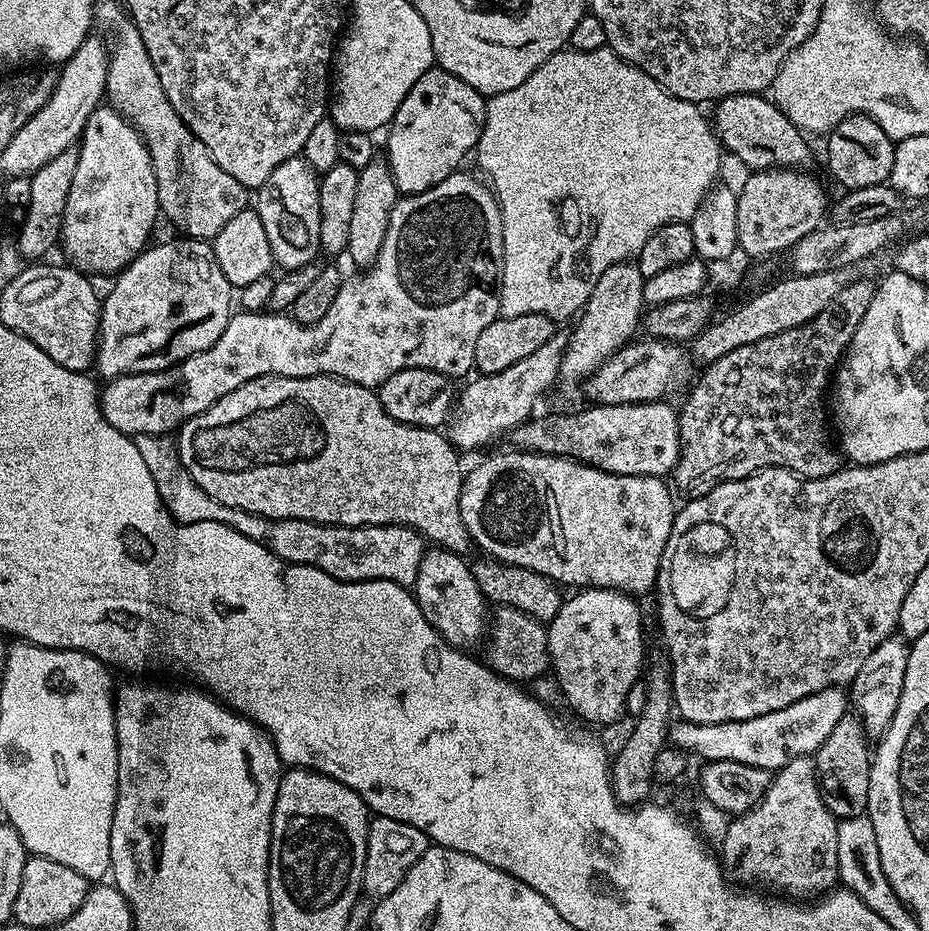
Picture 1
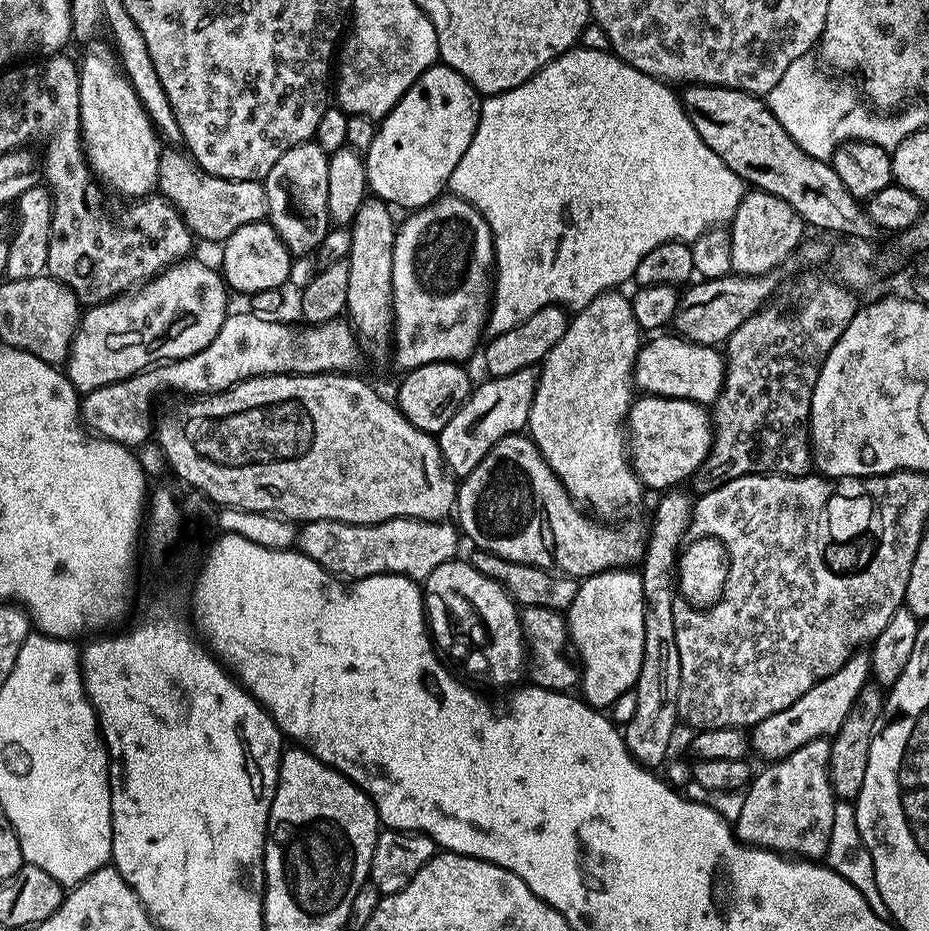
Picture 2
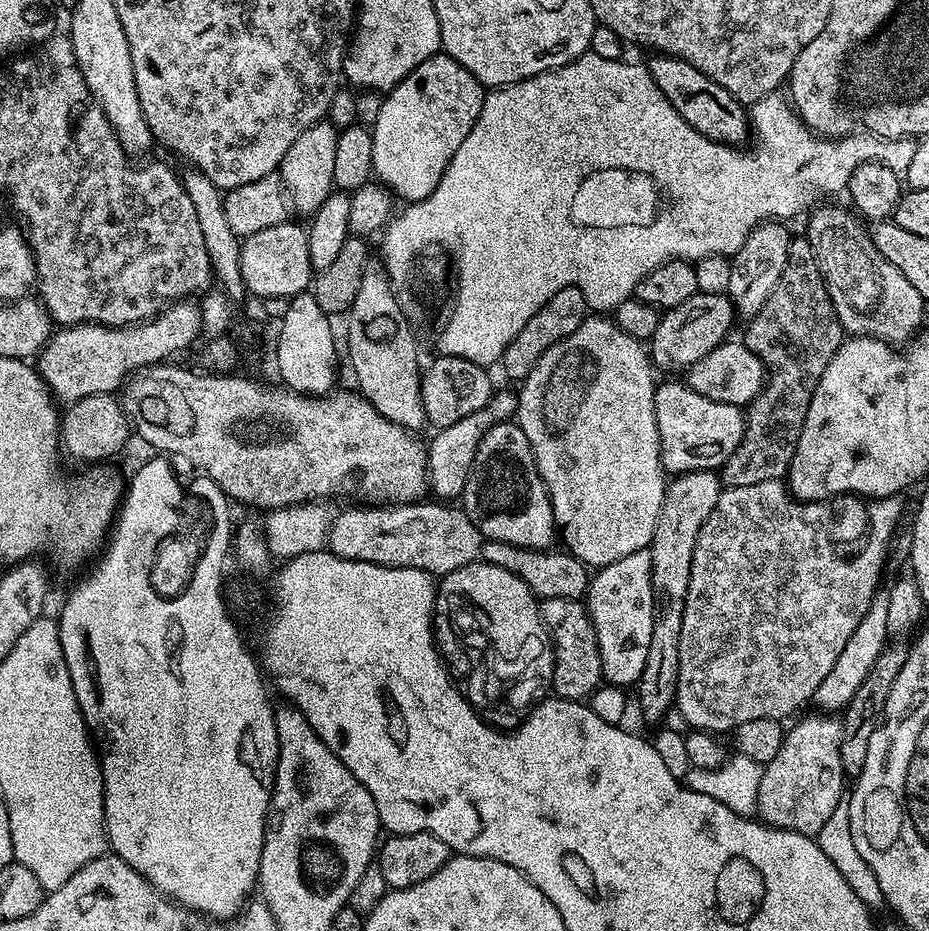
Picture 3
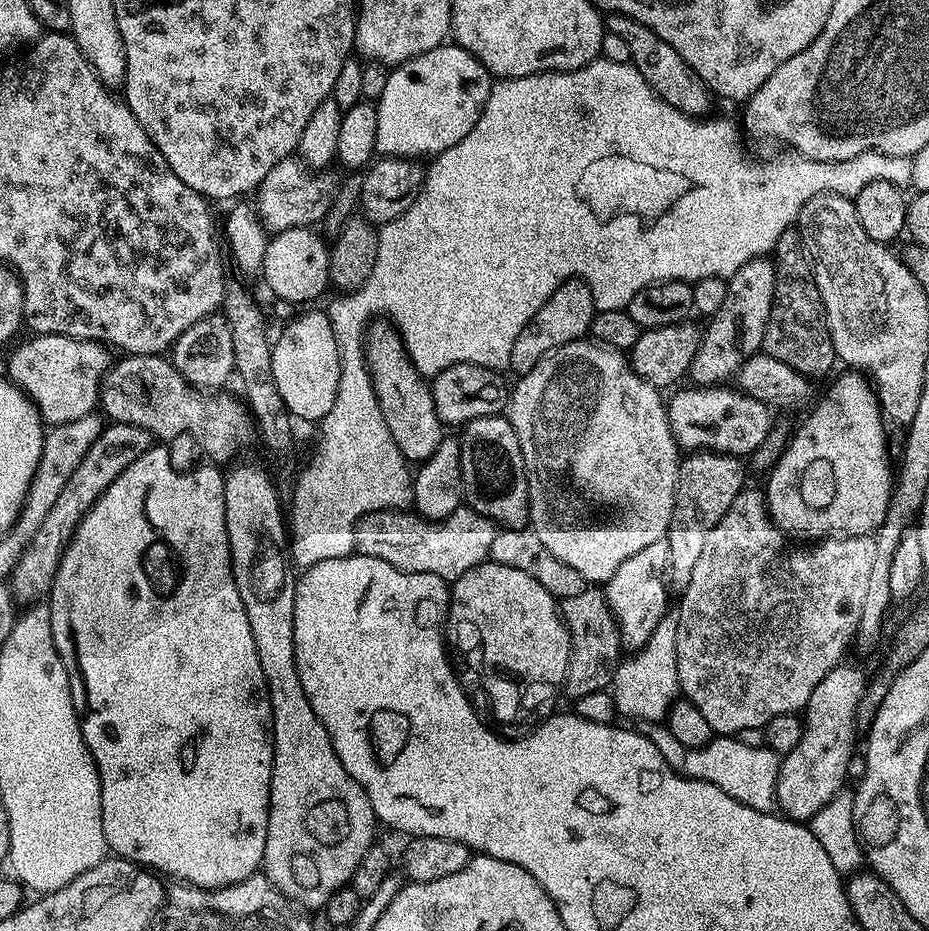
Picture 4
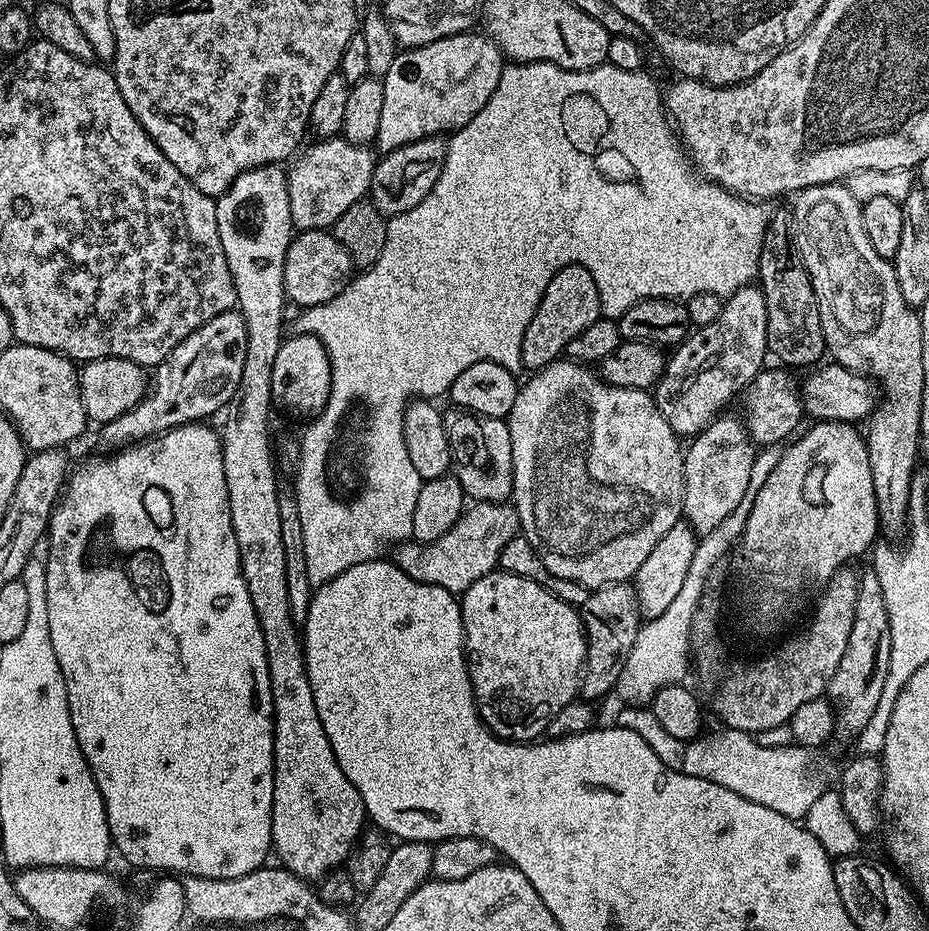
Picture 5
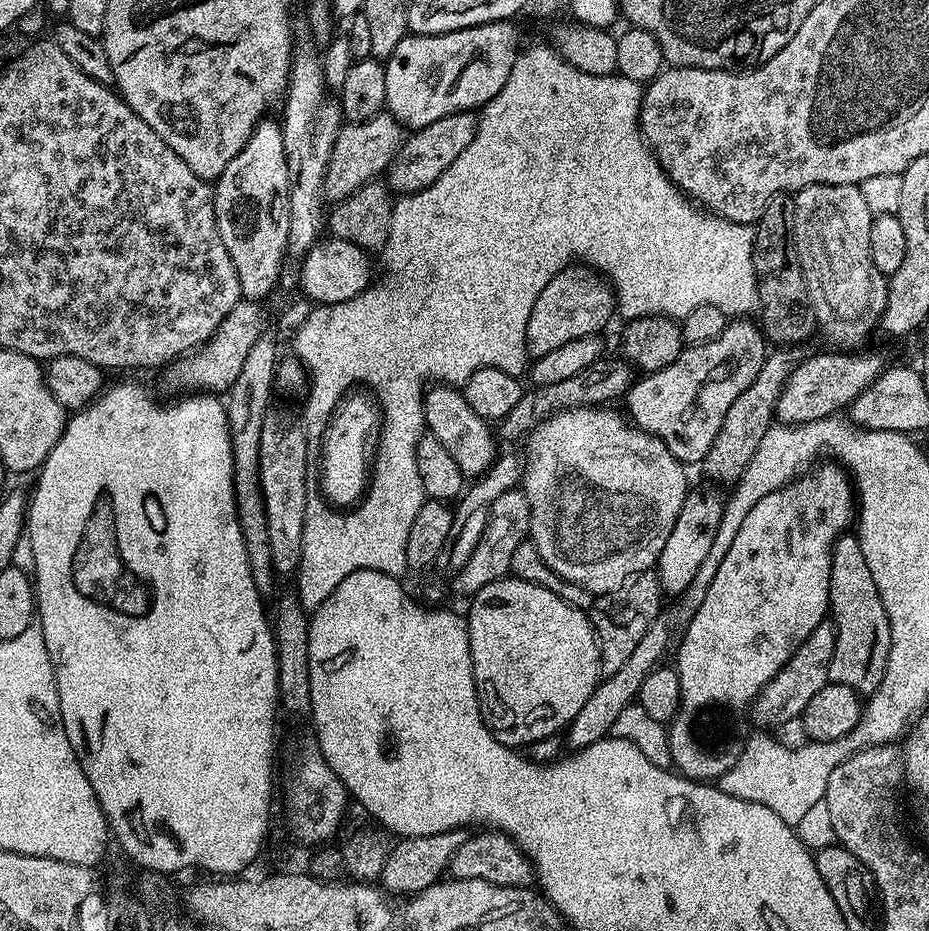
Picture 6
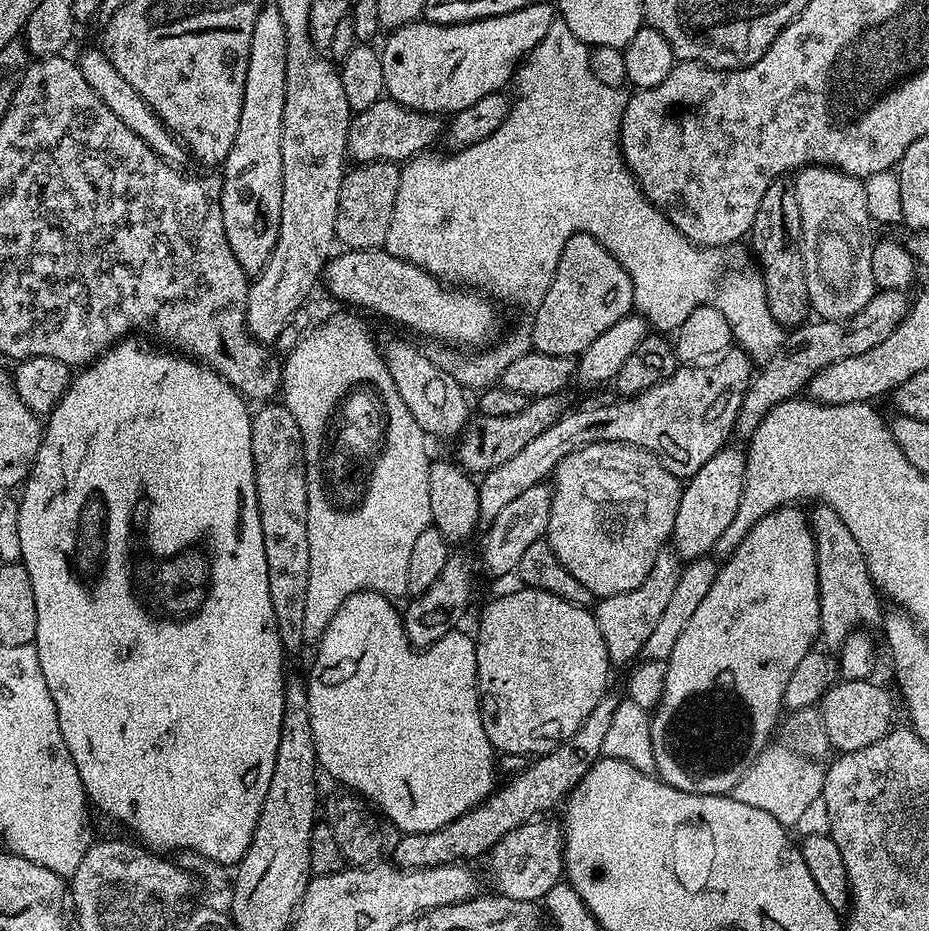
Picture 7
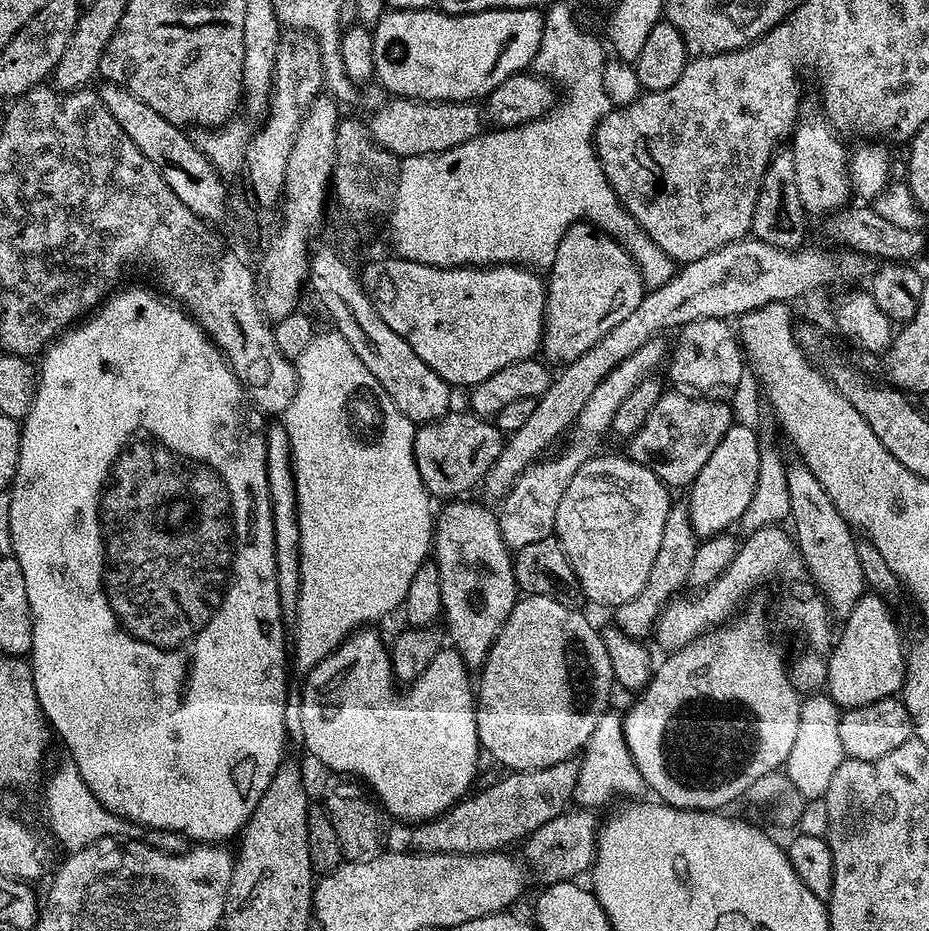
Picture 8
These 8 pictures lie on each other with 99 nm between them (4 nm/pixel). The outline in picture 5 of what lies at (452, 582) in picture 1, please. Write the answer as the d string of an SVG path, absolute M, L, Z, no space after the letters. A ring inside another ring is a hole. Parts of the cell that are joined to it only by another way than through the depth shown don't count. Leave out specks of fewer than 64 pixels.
M503 570L478 578L474 586L462 593L459 601L464 623L468 677L472 680L472 694L476 698L481 720L502 740L535 741L547 729L554 714L561 712L571 700L577 699L580 691L588 643L579 611L573 605L559 600L538 582Z

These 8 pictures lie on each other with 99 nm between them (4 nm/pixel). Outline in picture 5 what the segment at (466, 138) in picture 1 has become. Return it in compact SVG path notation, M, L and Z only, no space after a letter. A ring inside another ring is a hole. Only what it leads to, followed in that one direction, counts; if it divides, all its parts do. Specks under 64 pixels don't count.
M475 31L459 32L456 36L447 36L438 42L430 42L426 46L405 48L397 51L390 70L382 77L384 81L384 98L382 101L382 119L378 125L378 134L374 141L381 153L393 151L395 148L418 142L428 136L451 134L456 129L466 126L486 102L490 102L490 94L494 94L494 86L498 86L498 78L502 74L506 57L495 40L487 35L475 36Z

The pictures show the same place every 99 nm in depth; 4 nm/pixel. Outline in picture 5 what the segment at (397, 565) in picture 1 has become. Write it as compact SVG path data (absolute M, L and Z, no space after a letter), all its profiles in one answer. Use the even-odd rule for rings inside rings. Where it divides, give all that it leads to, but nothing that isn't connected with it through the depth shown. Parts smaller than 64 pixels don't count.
M472 502L464 513L450 526L442 538L429 544L401 542L395 545L394 563L410 578L423 584L442 586L453 594L462 594L478 578L497 571L502 550L520 532L520 519L511 503Z

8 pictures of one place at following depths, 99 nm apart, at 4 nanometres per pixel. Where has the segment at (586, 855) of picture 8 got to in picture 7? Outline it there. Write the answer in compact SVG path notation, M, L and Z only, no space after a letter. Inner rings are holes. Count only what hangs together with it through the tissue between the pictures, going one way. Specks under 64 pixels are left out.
M537 818L529 823L510 830L486 853L488 860L488 876L497 893L506 898L514 898L518 902L540 902L544 895L550 891L555 884L561 883L564 876L564 833L561 825L547 824L547 819Z

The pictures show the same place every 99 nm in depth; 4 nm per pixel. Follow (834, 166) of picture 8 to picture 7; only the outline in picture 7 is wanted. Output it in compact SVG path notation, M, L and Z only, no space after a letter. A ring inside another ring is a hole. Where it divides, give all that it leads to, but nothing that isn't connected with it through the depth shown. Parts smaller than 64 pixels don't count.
M823 166L799 169L794 183L802 214L800 243L811 311L821 320L848 320L878 291L874 270L870 270L874 221L866 210L866 190L857 177Z

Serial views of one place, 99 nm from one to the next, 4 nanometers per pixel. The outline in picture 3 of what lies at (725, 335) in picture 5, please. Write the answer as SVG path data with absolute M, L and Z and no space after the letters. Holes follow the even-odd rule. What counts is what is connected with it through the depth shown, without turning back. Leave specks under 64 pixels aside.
M765 222L756 225L746 242L730 260L730 286L726 293L732 302L737 317L751 318L762 310L762 306L770 298L774 286L780 280L783 267L786 266L790 233L780 222Z

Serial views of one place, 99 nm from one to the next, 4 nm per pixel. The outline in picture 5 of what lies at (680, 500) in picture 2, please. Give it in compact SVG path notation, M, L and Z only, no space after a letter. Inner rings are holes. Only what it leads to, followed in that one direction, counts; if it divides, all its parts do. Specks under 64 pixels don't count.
M721 414L684 448L683 519L698 534L714 530L746 498L758 448L739 415Z

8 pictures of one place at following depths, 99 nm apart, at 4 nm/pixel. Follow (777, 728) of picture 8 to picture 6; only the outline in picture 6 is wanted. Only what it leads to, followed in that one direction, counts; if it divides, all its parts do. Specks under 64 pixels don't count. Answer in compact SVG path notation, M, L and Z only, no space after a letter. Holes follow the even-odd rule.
M835 462L824 463L813 467L807 474L797 476L784 488L774 490L770 494L766 494L766 498L754 502L754 510L750 510L750 514L746 514L746 518L742 520L742 526L739 527L738 534L735 535L734 542L731 543L730 550L726 553L726 558L722 559L717 572L714 573L713 580L709 582L708 587L699 597L700 605L697 606L696 613L693 614L692 621L689 622L688 629L684 632L684 637L682 637L683 632L679 637L680 653L676 656L674 667L680 676L680 685L682 686L681 708L670 721L668 741L675 771L688 777L689 780L719 781L720 776L726 774L738 762L744 747L748 744L750 735L748 720L750 724L750 713L753 711L757 696L776 677L778 670L782 670L782 666L786 666L788 659L808 641L810 634L814 634L817 626L825 623L826 617L829 615L828 591L830 590L830 570L832 569L832 547L836 545L836 540L840 536L845 535L851 529L848 528L851 524L853 527L854 485L841 465Z

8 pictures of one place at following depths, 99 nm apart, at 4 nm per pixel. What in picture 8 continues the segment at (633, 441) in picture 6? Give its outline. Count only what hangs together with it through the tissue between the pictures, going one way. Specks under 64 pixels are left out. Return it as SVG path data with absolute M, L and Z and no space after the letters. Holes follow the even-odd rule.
M596 454L580 467L578 474L570 478L570 486L566 486L566 494L562 494L562 502L558 502L554 529L554 535L582 586L585 601L592 603L593 600L596 604L609 606L630 602L630 598L646 586L650 566L654 566L658 545L662 543L668 511L674 503L673 497L668 497L669 489L645 464L624 456Z

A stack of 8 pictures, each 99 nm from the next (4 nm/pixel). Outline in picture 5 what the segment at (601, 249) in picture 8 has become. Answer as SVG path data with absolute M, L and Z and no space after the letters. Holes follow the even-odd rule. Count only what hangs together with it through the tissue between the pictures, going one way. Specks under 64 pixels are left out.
M571 264L558 270L558 274L550 278L550 286L546 286L546 294L542 302L538 302L538 310L534 310L534 318L530 318L530 326L526 326L526 334L522 338L523 367L539 370L561 359L564 347L574 342L574 338L578 338L586 326L591 326L601 316L598 286L590 270L580 264Z

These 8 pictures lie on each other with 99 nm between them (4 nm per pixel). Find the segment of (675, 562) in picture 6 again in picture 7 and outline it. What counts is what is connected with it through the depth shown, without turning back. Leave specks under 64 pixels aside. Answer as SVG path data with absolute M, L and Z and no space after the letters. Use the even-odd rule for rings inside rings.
M725 446L698 470L698 474L687 477L680 493L678 514L674 518L674 530L671 543L681 561L696 560L706 556L717 547L722 538L722 530L734 522L734 514L738 514L738 502L742 502L742 486L746 466L745 453L733 446Z

